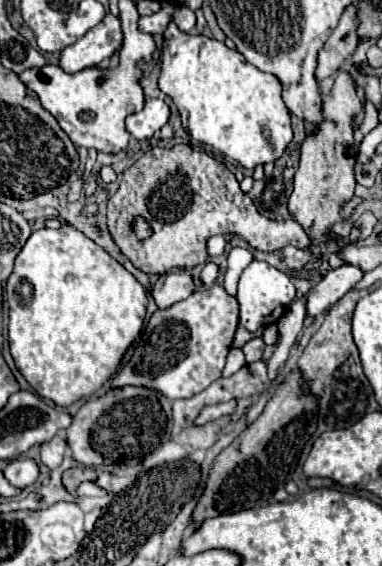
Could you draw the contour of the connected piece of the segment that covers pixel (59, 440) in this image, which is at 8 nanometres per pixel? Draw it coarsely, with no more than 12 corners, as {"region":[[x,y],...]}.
{"region":[[55,435],[41,445],[41,461],[49,469],[61,465],[67,439]]}

